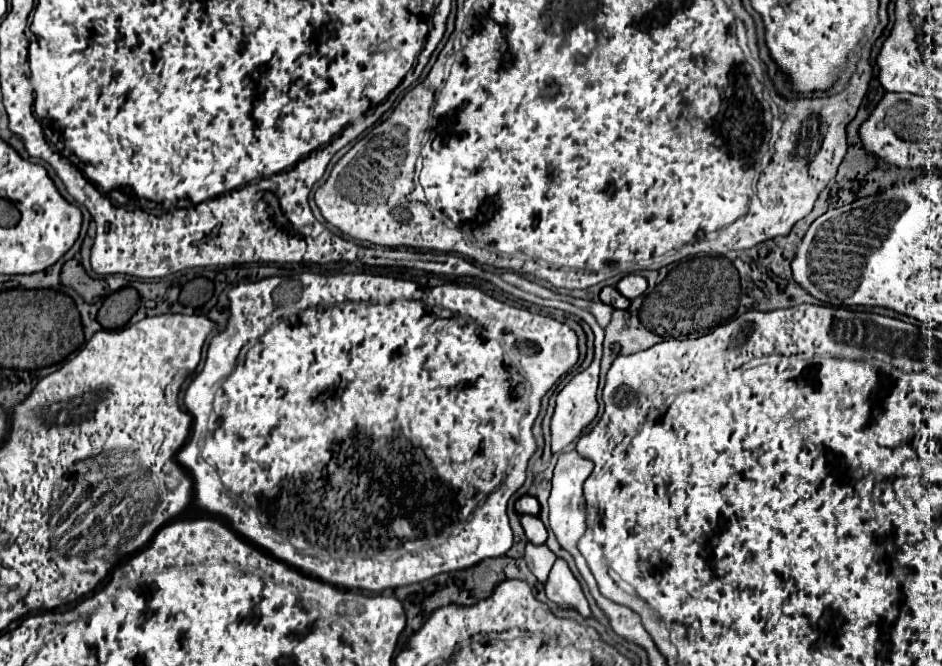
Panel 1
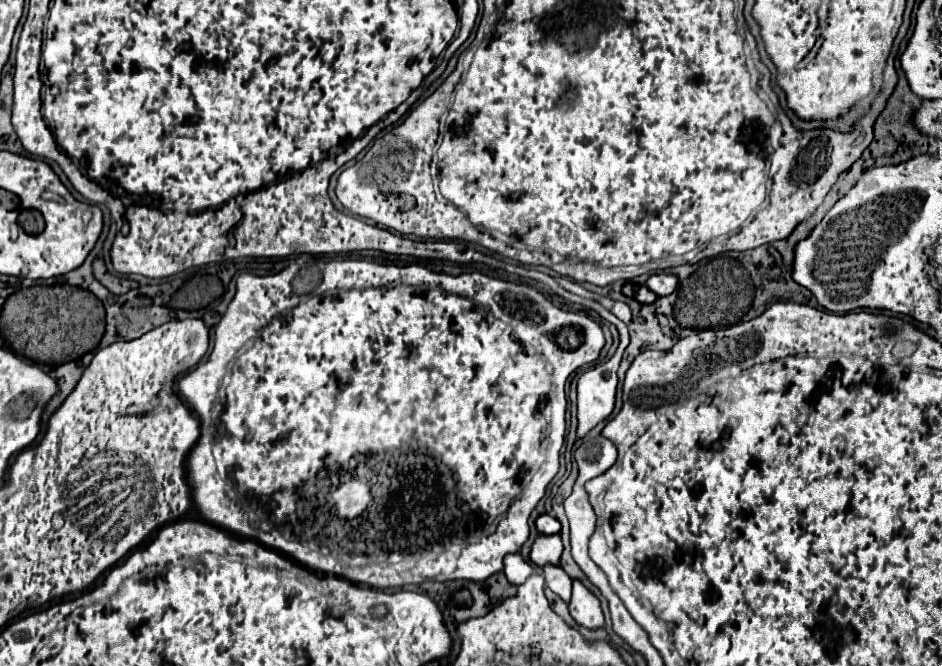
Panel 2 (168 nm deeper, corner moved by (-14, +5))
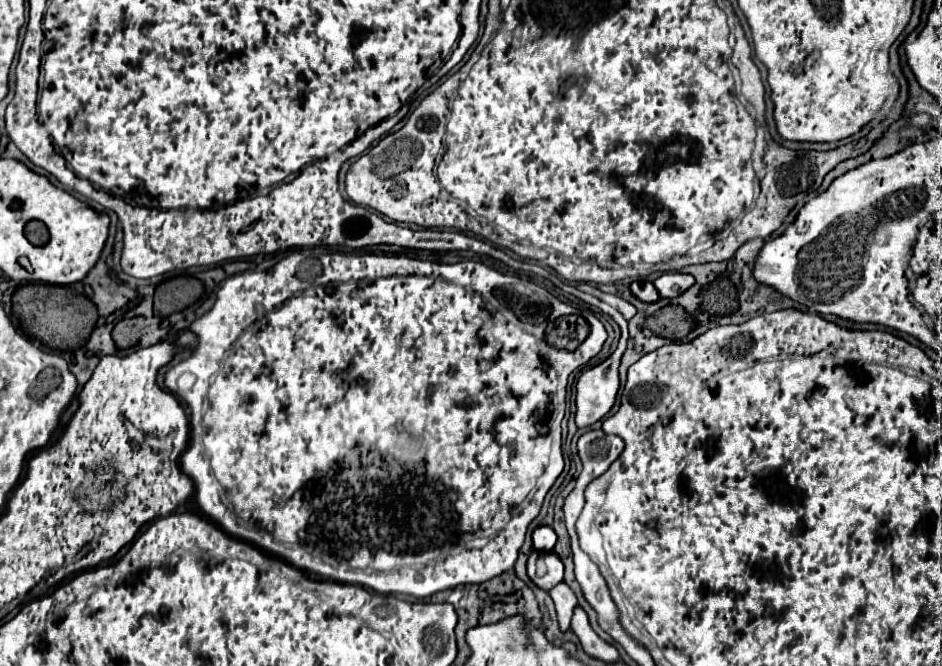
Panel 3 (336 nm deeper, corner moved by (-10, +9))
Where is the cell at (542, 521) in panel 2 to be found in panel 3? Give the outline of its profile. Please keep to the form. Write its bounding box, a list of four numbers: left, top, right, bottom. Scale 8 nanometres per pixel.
[532,525,556,551]

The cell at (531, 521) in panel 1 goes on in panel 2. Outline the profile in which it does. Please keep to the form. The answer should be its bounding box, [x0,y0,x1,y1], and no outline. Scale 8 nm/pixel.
[528,535,562,567]

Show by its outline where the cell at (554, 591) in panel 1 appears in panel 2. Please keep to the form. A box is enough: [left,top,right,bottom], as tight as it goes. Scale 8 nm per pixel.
[570,581,604,631]

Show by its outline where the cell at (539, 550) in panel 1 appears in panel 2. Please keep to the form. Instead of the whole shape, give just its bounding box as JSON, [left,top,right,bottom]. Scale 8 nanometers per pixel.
[544,565,572,603]

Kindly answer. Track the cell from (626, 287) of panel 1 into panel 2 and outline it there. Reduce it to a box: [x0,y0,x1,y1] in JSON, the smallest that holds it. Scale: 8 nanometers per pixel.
[646,273,678,297]

